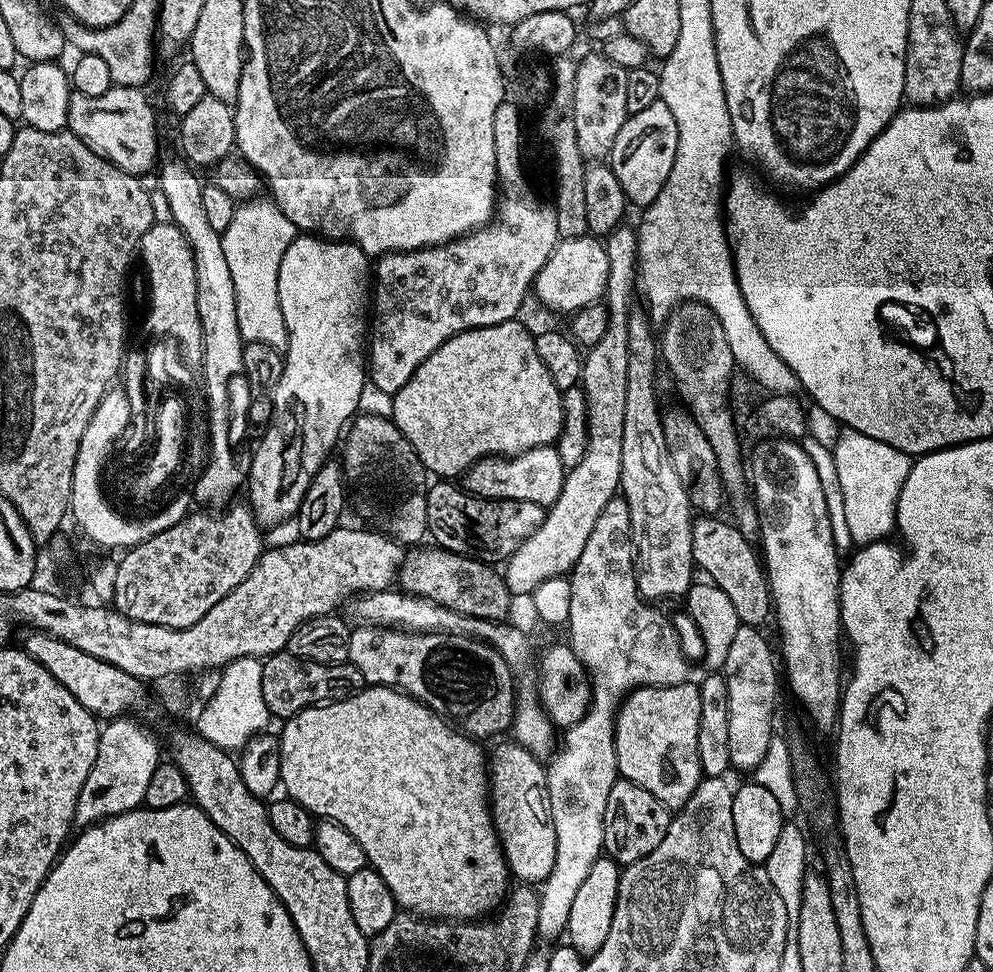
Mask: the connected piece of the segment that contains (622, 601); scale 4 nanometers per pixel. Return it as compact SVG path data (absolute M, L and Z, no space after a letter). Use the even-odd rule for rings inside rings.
M620 494L613 496L610 502L606 502L606 506L602 506L602 514L598 516L598 522L594 522L590 538L586 538L586 546L570 573L570 581L570 612L566 623L570 636L568 645L588 672L588 679L592 682L592 696L608 696L608 700L592 700L584 718L563 733L562 747L551 757L552 765L549 763L546 768L548 809L554 822L558 850L554 870L550 870L550 874L538 888L540 901L536 934L541 941L556 940L559 936L561 939L565 935L570 918L570 905L574 903L582 882L586 882L590 866L594 866L594 862L601 859L604 852L606 802L618 779L616 748L608 748L608 724L616 724L617 714L612 704L623 704L628 695L637 688L665 688L685 683L689 677L688 666L682 660L683 650L676 644L668 645L668 640L664 637L663 618L651 608L653 605L646 602L636 587L630 509Z

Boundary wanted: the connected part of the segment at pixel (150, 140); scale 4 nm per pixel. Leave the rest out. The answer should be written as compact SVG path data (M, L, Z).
M114 86L106 94L97 96L73 91L68 102L68 128L71 132L90 146L90 150L137 178L157 167L156 151L160 148L156 141L156 116L152 113L151 102L142 93L140 88Z

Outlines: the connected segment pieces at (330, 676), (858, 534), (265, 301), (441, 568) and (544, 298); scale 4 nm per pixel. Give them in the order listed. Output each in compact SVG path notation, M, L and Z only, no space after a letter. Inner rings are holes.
M283 651L267 657L263 665L262 697L265 699L265 709L280 716L279 718L296 716L302 710L314 708L317 704L332 704L336 700L345 700L358 695L366 687L362 670L358 670L351 662L319 664Z
M841 427L838 442L831 452L837 466L847 529L853 545L867 546L888 538L896 528L896 503L912 469L913 457L894 446L886 446L886 442L878 442L878 438L845 427Z
M241 203L234 214L234 222L230 222L222 234L226 262L230 262L230 278L234 278L238 328L246 342L262 342L284 350L288 347L288 327L282 318L278 298L278 270L282 255L298 234L298 229L275 203L256 203Z
M435 551L420 552L416 556L420 569L417 570L410 587L415 595L479 620L504 622L509 619L508 611L512 608L514 593L508 589L503 575L492 569L495 567L491 563L470 556L460 556L456 552Z
M591 234L561 239L534 281L534 296L550 311L571 314L591 304L601 303L608 290L610 258L603 239Z

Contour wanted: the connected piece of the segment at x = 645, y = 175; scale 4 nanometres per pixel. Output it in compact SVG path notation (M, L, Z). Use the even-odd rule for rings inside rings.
M660 99L654 102L654 106L628 117L622 130L618 130L618 138L614 138L610 167L633 205L647 206L656 201L658 190L662 190L674 166L677 150L678 126L674 122L674 114L670 114Z

